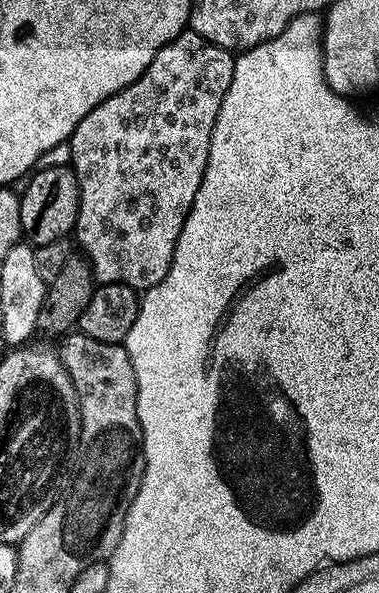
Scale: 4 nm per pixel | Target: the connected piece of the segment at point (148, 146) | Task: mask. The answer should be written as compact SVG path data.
M183 33L183 34L180 34L180 35L177 35L177 37L175 37L175 39L173 39L173 40L172 40L172 42L170 42L170 43L169 43L169 44L168 44L168 45L164 45L164 49L160 49L160 53L156 53L156 57L152 57L152 61L151 61L151 62L150 62L150 64L149 64L149 65L148 65L148 69L144 69L144 73L143 73L143 74L142 74L142 76L141 76L141 77L140 77L140 78L139 78L139 79L138 79L138 80L137 80L137 81L135 81L135 83L133 83L133 84L132 84L132 85L128 85L128 86L127 86L127 87L126 87L126 88L125 88L125 89L123 89L123 90L122 90L122 91L117 91L117 92L116 92L116 93L115 93L115 95L113 95L113 96L112 96L112 97L108 97L108 98L107 98L107 99L106 99L106 100L104 100L104 101L103 101L103 103L101 103L101 104L100 104L100 105L96 105L96 109L92 109L92 113L88 113L88 117L84 117L84 121L80 121L80 122L79 122L79 123L78 123L78 124L77 124L77 125L76 125L76 129L75 129L75 130L74 130L74 131L73 131L73 132L72 132L72 133L71 133L71 135L70 135L70 137L69 137L69 140L68 140L68 148L69 148L69 147L70 147L70 160L68 160L68 163L69 163L69 166L70 166L70 167L71 167L71 168L72 168L72 170L73 170L73 172L74 172L74 176L75 176L75 177L76 177L76 181L77 181L77 182L78 182L78 219L77 219L77 220L76 220L76 221L75 221L75 223L74 223L74 229L73 229L73 232L72 232L72 235L73 235L73 238L74 238L74 239L75 239L75 240L76 240L76 243L77 243L77 239L76 239L76 238L78 238L78 243L79 243L79 245L80 245L80 246L82 246L82 248L80 248L80 251L81 251L81 254L82 254L82 255L83 255L83 256L85 256L85 259L86 259L86 260L87 260L87 262L88 262L88 263L89 263L89 265L90 265L90 268L91 268L91 270L92 270L92 271L93 271L93 276L94 276L94 278L95 278L95 280L97 280L97 282L98 282L98 283L99 283L99 284L103 284L103 283L123 283L123 284L124 284L124 285L128 285L128 286L129 286L129 287L132 287L132 288L134 288L134 290L135 290L135 291L137 291L137 292L139 292L139 293L144 293L144 292L145 292L145 291L147 291L147 289L149 289L149 287L155 287L155 286L156 286L156 284L158 284L158 283L159 283L159 282L160 282L160 281L164 281L164 277L165 277L165 276L166 276L166 274L167 274L167 273L168 273L168 269L169 269L169 268L170 268L170 266L171 266L171 265L172 265L172 257L173 257L173 256L174 256L174 250L175 250L175 249L176 249L176 241L177 241L177 240L178 240L178 238L179 238L179 237L180 237L180 229L184 229L184 221L185 221L185 220L186 220L186 218L187 218L187 217L188 217L188 213L189 213L189 212L190 212L190 210L191 210L191 209L192 209L192 205L193 205L193 204L194 204L194 202L195 202L195 201L196 201L196 193L197 193L197 192L198 192L198 190L199 190L199 189L200 189L200 181L204 181L204 169L205 169L205 168L206 168L206 166L207 166L207 165L208 165L208 153L209 153L209 152L210 152L210 146L211 146L211 145L212 145L212 129L213 129L213 128L214 128L214 126L215 126L215 125L216 125L216 117L217 117L217 116L218 116L218 114L219 114L219 113L220 113L220 105L221 105L221 104L222 104L222 102L223 102L223 101L224 101L224 97L225 97L225 96L226 96L226 94L227 94L227 93L228 93L228 85L232 85L232 73L233 73L233 72L234 72L234 61L235 61L235 56L234 56L234 55L233 55L233 54L231 54L231 52L229 52L229 51L225 51L225 49L223 49L223 47L217 47L217 46L216 46L216 45L215 45L215 44L214 44L214 43L213 43L213 42L212 42L212 41L208 41L208 40L207 40L207 39L205 39L205 38L204 38L204 37L200 37L200 36L199 36L199 35L196 35L196 34L193 34L193 33Z

